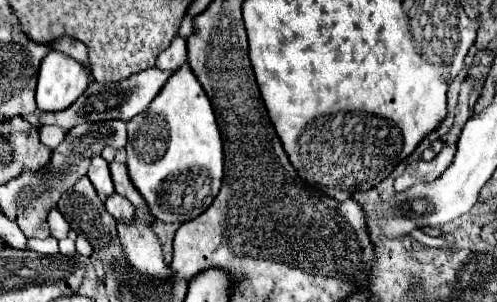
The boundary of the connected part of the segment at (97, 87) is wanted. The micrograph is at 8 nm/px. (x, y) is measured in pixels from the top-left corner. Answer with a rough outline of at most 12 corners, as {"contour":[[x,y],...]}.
{"contour":[[149,68],[119,84],[91,82],[43,126],[127,122],[159,94],[173,72]]}

